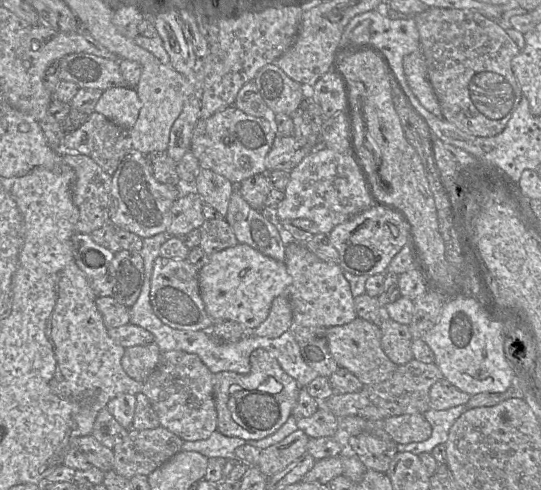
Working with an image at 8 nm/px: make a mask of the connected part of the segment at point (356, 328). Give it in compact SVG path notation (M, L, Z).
M358 316L348 324L329 327L327 339L329 351L337 365L353 373L364 385L387 380L398 366L388 358L382 348L379 326Z

